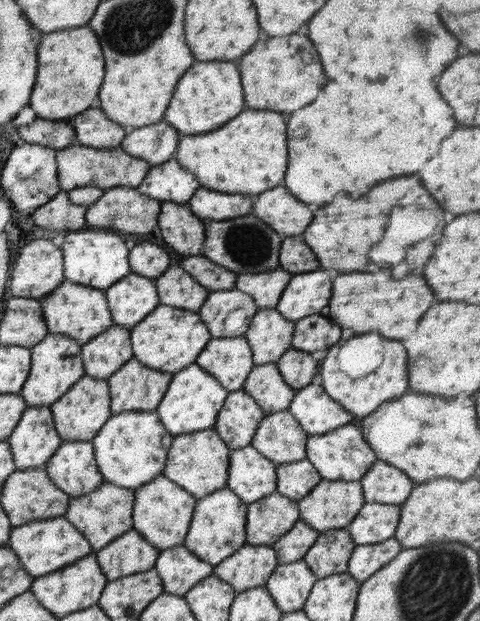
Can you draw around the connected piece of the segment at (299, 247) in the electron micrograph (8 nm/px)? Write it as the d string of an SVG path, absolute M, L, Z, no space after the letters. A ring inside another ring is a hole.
M286 238L281 248L279 261L281 262L280 267L290 271L293 275L320 268L316 254L300 238Z

